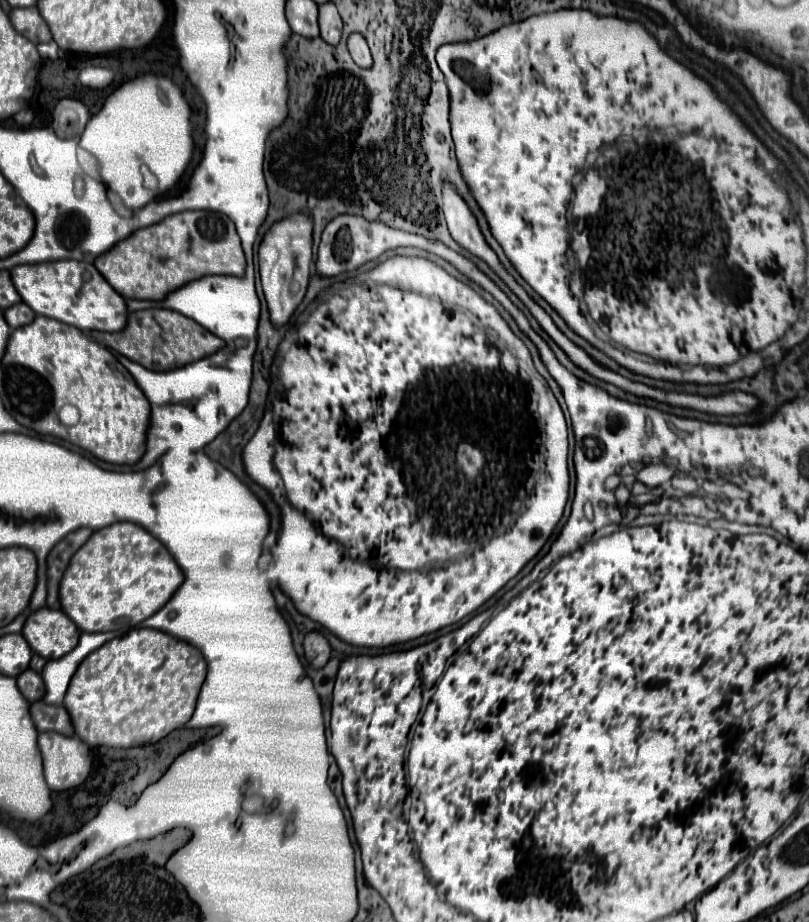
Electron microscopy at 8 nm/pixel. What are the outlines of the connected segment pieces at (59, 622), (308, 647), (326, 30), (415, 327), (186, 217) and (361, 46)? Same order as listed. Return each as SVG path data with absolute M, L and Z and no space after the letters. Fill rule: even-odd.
M40 608L26 618L22 636L36 654L54 660L76 646L80 632L62 610Z
M310 632L304 638L304 656L306 656L306 662L310 664L310 668L314 668L314 670L324 668L330 660L328 640L318 632Z
M332 2L318 4L318 26L320 26L320 38L328 44L338 44L342 36L342 20Z
M390 256L390 258L386 258L384 262L376 264L372 270L363 271L363 273L360 271L353 278L349 277L346 278L346 280L344 279L343 281L336 282L330 289L331 291L328 292L328 295L327 290L323 292L324 295L320 297L320 302L318 300L317 305L312 308L312 312L306 316L306 320L304 320L302 324L296 322L292 328L286 330L284 342L280 344L282 359L277 358L274 362L275 365L273 363L270 368L272 373L272 380L270 383L270 387L272 387L272 399L276 395L276 398L272 400L272 414L274 414L275 420L272 420L270 414L266 414L266 416L262 418L258 430L256 430L254 436L248 440L248 444L242 448L242 464L244 464L246 474L248 474L258 486L262 486L262 488L272 496L272 500L280 506L280 510L282 510L282 522L280 522L280 534L278 534L278 538L276 538L276 548L274 551L270 550L271 556L268 556L268 568L272 567L272 569L276 568L277 570L278 579L276 582L278 582L278 588L292 600L292 604L296 606L296 610L298 610L302 616L306 616L306 618L314 620L316 624L320 624L322 628L330 630L336 638L340 638L340 640L344 640L344 642L348 642L348 644L352 644L352 646L362 646L362 648L388 648L388 646L396 646L396 644L402 644L402 642L410 642L410 640L414 640L414 638L420 638L420 636L424 636L424 634L432 634L432 632L436 632L436 630L440 630L440 628L446 628L446 626L452 626L452 624L460 622L464 616L472 614L478 606L482 606L488 598L492 598L500 588L504 588L504 586L506 586L506 584L508 584L508 582L510 582L510 580L540 552L540 550L542 550L542 546L546 544L546 540L548 540L550 534L554 532L556 524L560 522L562 512L564 512L568 500L568 438L566 438L566 436L568 436L568 427L558 401L547 382L533 366L528 348L526 348L524 342L508 328L506 320L498 314L498 310L496 310L490 302L486 302L486 300L484 300L470 285L454 278L454 276L450 276L444 268L440 268L440 266L434 264L432 260L422 258L422 256ZM517 366L519 367L520 379L522 379L528 387L530 400L528 400L528 394L526 394L526 392L522 390L522 386L520 386L520 380L518 380L518 374L516 374ZM542 438L546 440L546 448L548 448L548 456L544 456L544 458L546 458L544 472L540 472L540 458L538 458L538 444L540 444ZM538 472L540 472L540 476L538 476L540 484L534 484L534 492L532 492L532 496L528 496L528 486L530 486L528 482L534 482L532 478L536 478Z
M188 210L170 214L158 224L140 228L116 242L94 262L106 282L124 298L162 300L182 284L208 274L244 274L244 254L234 224L220 212Z
M352 32L348 36L346 46L348 46L348 52L350 52L352 60L358 66L362 66L362 68L370 68L372 66L372 56L368 52L368 44L366 44L366 40L364 40L364 36L360 32Z

